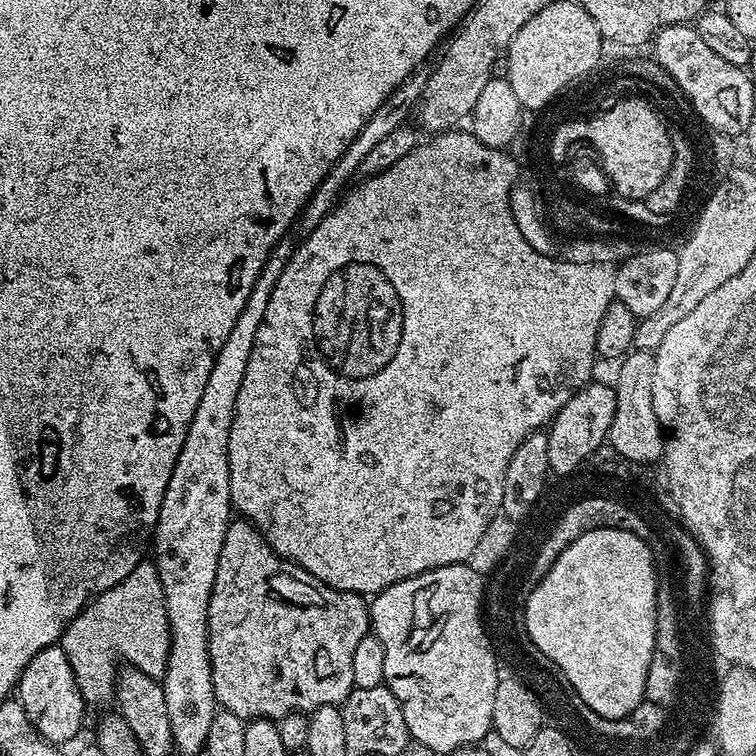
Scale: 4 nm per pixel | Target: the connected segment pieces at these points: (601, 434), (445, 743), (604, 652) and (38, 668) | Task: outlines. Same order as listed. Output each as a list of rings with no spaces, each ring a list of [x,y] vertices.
[[[589,382],[584,388],[579,388],[570,398],[570,402],[566,402],[566,406],[562,406],[562,410],[558,410],[558,414],[552,417],[552,423],[546,429],[548,441],[550,442],[550,469],[555,475],[557,472],[560,478],[571,477],[573,474],[579,473],[581,471],[579,468],[586,462],[588,464],[597,455],[595,452],[600,447],[605,447],[608,431],[610,430],[610,422],[614,422],[616,390],[611,383],[596,383]]]
[[[468,562],[462,564],[451,564],[450,566],[438,566],[429,572],[418,574],[414,578],[406,578],[389,588],[383,588],[381,592],[375,593],[370,600],[370,628],[376,632],[376,640],[384,651],[384,677],[383,683],[398,698],[402,706],[402,718],[406,718],[408,735],[415,743],[422,746],[430,746],[437,754],[451,754],[459,748],[470,748],[479,745],[486,733],[492,731],[492,715],[494,714],[494,690],[498,690],[501,669],[496,669],[498,656],[493,649],[493,643],[489,633],[486,631],[486,620],[482,615],[482,605],[486,600],[486,580],[483,575],[475,572]]]
[[[628,528],[590,530],[586,534],[582,534],[582,538],[570,542],[570,546],[566,546],[566,550],[562,550],[560,557],[548,567],[548,573],[540,577],[540,581],[534,586],[525,606],[526,630],[530,634],[534,646],[538,646],[538,650],[542,650],[546,654],[546,658],[561,668],[562,674],[566,674],[571,686],[574,686],[574,690],[578,692],[582,701],[586,702],[586,706],[591,706],[597,714],[606,719],[622,719],[623,712],[631,713],[634,711],[637,707],[635,701],[638,698],[644,700],[644,695],[640,693],[638,642],[644,636],[644,630],[640,628],[640,624],[648,622],[648,572],[646,572],[648,551],[646,551],[646,546],[642,538],[635,537]]]
[[[59,643],[51,644],[44,650],[38,650],[38,654],[34,654],[34,658],[30,658],[26,670],[22,670],[20,682],[16,685],[14,692],[19,699],[22,710],[26,710],[26,718],[30,718],[30,722],[34,722],[38,734],[50,741],[51,744],[57,746],[67,745],[67,740],[72,740],[79,734],[80,727],[84,724],[86,705],[82,694],[78,690],[74,670],[70,670],[70,662],[67,660],[66,654],[61,650]]]

